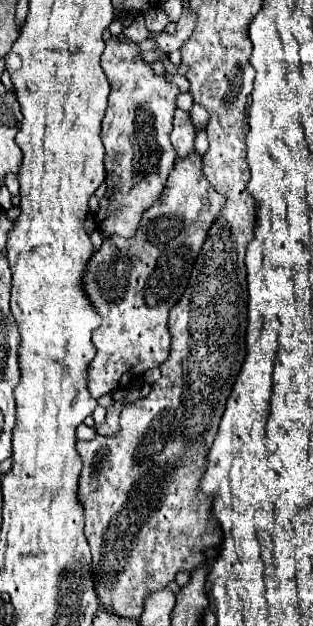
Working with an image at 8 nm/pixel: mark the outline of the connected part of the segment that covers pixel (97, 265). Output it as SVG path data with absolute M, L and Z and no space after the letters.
M193 151L191 157L177 159L177 161L175 161L175 167L173 167L173 171L171 171L171 175L169 175L169 179L167 179L167 185L165 185L165 189L163 189L163 193L161 193L161 197L143 213L141 225L139 225L135 237L131 237L131 239L107 237L107 239L103 241L103 247L93 255L93 259L91 259L89 265L87 265L87 271L85 271L85 277L83 277L85 291L87 291L89 299L93 301L95 309L99 311L99 315L103 317L101 327L93 331L93 345L97 347L97 355L95 355L91 367L89 367L89 393L91 393L91 397L95 397L95 399L99 399L99 397L105 395L105 393L111 393L111 391L117 391L117 389L125 389L127 385L131 385L131 381L135 381L135 377L143 377L145 371L159 367L159 365L161 365L163 361L167 361L167 357L169 357L169 351L171 351L171 335L169 335L169 329L167 329L169 311L171 311L173 305L177 305L179 297L183 295L183 291L185 291L185 287L187 287L187 281L189 281L189 275L191 275L191 269L193 269L193 263L195 263L195 259L197 259L197 255L199 255L199 251L201 251L201 247L203 247L203 241L207 239L207 233L209 233L209 229L211 229L215 217L219 217L219 209L223 209L223 205L225 205L225 197L219 195L219 193L211 187L211 183L207 183L207 179L203 177L203 167L201 167L201 165L203 165L203 163L201 163L201 155L199 155L197 151Z

